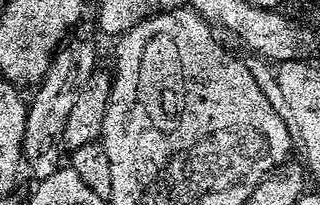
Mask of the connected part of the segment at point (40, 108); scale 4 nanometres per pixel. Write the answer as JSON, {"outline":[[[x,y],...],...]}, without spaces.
{"outline":[[[84,19],[74,27],[65,46],[62,46],[53,56],[52,65],[41,82],[34,90],[34,97],[28,102],[25,115],[24,139],[22,145],[22,160],[30,169],[34,180],[40,181],[51,176],[61,166],[63,148],[61,139],[66,128],[68,116],[72,112],[79,92],[96,70],[97,62],[96,24]]]}

